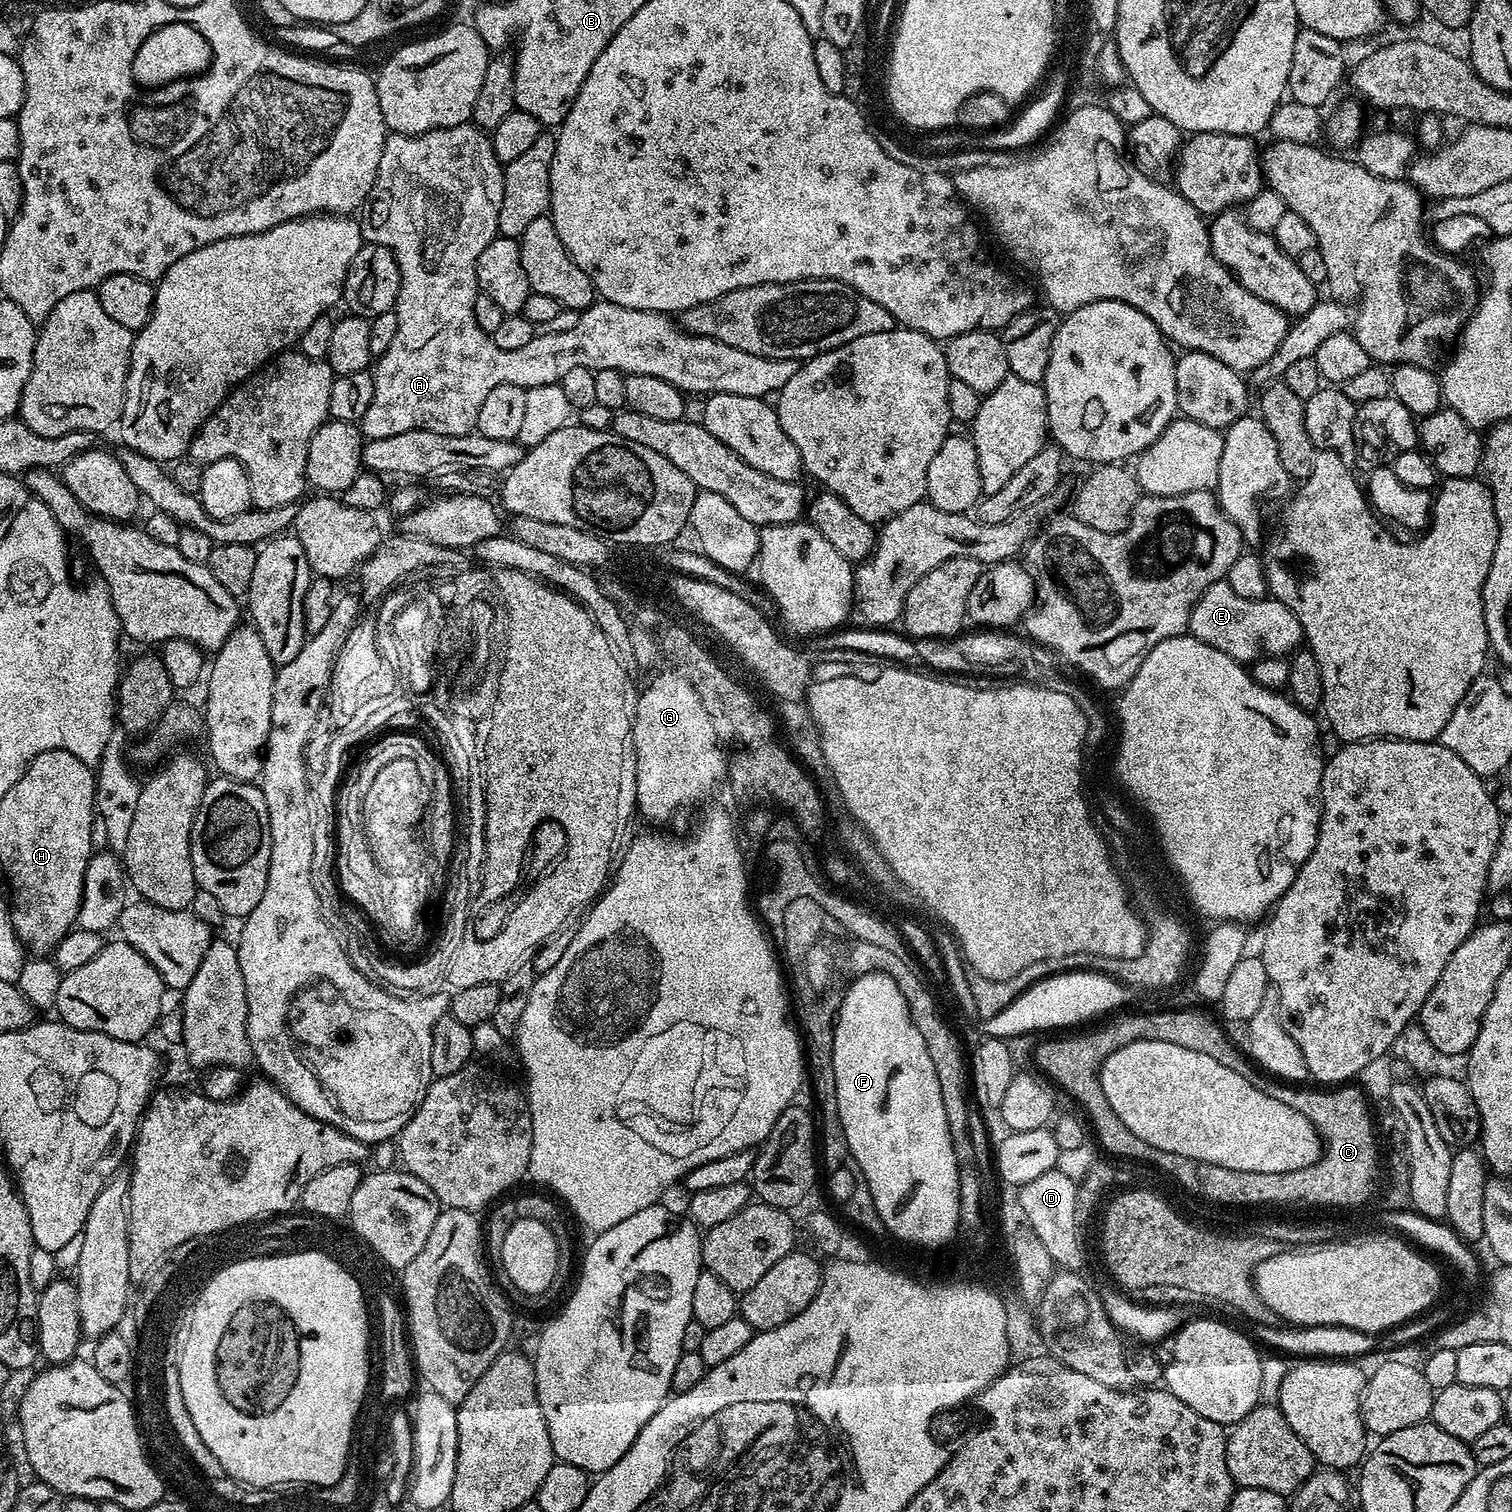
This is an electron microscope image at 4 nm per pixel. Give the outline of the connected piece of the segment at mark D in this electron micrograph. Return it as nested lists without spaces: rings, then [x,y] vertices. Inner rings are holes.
[[[1055,1170],[1039,1175],[1032,1182],[1019,1185],[1018,1195],[1025,1210],[1027,1227],[1031,1228],[1038,1242],[1046,1246],[1053,1265],[1072,1270],[1080,1260],[1080,1236],[1075,1220],[1075,1194],[1077,1181]]]

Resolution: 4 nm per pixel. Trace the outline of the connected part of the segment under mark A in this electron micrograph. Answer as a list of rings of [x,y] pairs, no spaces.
[[[459,124],[449,128],[435,128],[421,136],[407,136],[393,132],[385,135],[382,158],[378,162],[378,174],[374,186],[370,190],[366,203],[363,205],[364,217],[359,217],[361,237],[367,243],[386,246],[394,254],[400,271],[400,289],[394,309],[398,318],[398,334],[394,334],[394,342],[390,342],[390,350],[386,350],[384,356],[379,357],[374,364],[374,399],[370,401],[370,410],[366,410],[364,417],[358,421],[358,427],[368,440],[374,438],[390,438],[390,434],[406,434],[406,430],[430,430],[434,434],[450,434],[451,436],[466,436],[475,429],[478,422],[478,410],[482,410],[482,401],[490,395],[494,386],[509,384],[510,386],[522,386],[525,390],[557,383],[566,370],[574,370],[574,366],[586,366],[590,369],[605,368],[606,370],[618,370],[627,375],[654,374],[654,378],[662,378],[670,382],[675,388],[685,394],[691,392],[725,392],[726,394],[742,394],[743,396],[764,397],[770,394],[770,390],[780,390],[794,378],[796,371],[800,369],[801,361],[779,360],[778,358],[762,358],[758,354],[746,354],[746,350],[738,350],[721,340],[715,340],[709,336],[695,336],[693,332],[685,332],[679,323],[676,324],[671,315],[662,312],[647,312],[646,310],[634,310],[626,306],[618,306],[609,300],[597,299],[589,308],[584,309],[575,317],[576,324],[569,326],[565,332],[552,332],[556,330],[541,331],[527,346],[521,346],[518,350],[498,350],[494,346],[491,335],[478,326],[478,318],[474,318],[474,298],[478,294],[476,286],[476,267],[478,266],[478,254],[490,246],[490,242],[498,235],[498,210],[502,210],[502,186],[504,185],[504,169],[498,162],[498,158],[492,149],[492,137],[483,128],[477,128],[475,124]]]

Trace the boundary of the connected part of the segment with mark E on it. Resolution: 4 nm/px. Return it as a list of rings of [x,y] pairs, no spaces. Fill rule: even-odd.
[[[1227,579],[1219,580],[1211,584],[1208,589],[1198,598],[1198,602],[1192,608],[1188,619],[1188,632],[1195,640],[1206,642],[1206,646],[1214,646],[1214,650],[1222,650],[1230,658],[1234,658],[1239,664],[1251,666],[1256,660],[1264,656],[1283,656],[1297,651],[1304,640],[1304,631],[1290,606],[1284,604],[1283,599],[1265,598],[1255,600],[1254,598],[1242,598],[1230,590]]]

